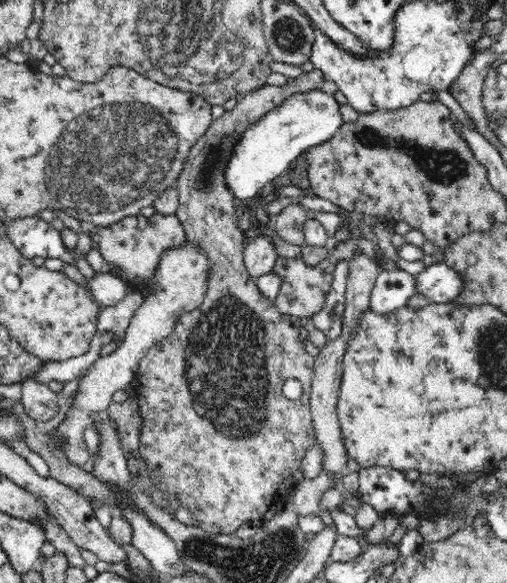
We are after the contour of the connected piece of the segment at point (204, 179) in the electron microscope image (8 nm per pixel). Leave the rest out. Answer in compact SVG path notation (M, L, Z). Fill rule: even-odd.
M314 69L309 73L303 74L302 77L292 78L292 80L283 86L263 86L262 88L252 91L250 94L244 94L242 99L235 104L231 111L225 111L223 116L212 120L211 125L205 129L205 135L202 135L189 151L185 165L179 173L177 179L177 191L179 194L179 205L175 211L175 216L179 218L183 230L185 230L188 241L196 243L200 249L206 251L210 263L210 276L208 279L208 288L204 295L204 300L193 311L183 314L175 324L173 331L163 338L159 344L154 345L140 360L136 375L137 396L135 401L141 408L143 420L146 422L140 431L140 447L139 454L143 460L147 460L152 469L156 469L156 475L164 479L164 483L168 483L168 491L172 493L179 501L189 510L195 519L201 522L201 528L205 532L215 535L232 534L244 524L252 523L255 527L262 523L269 522L273 516L277 515L281 508L286 504L286 500L291 495L293 486L303 480L302 469L303 458L306 456L308 449L313 447L317 442L313 438L312 430L312 414L310 411L310 393L312 387L312 375L314 372L315 356L308 354L305 350L303 340L300 336L300 328L303 323L302 319L281 313L274 304L273 299L265 297L259 291L255 277L250 277L246 267L244 266L244 237L245 232L238 226L236 222L236 206L234 202L236 197L233 192L226 187L223 175L223 169L235 149L235 143L241 139L243 132L253 123L257 123L268 111L275 109L280 103L283 103L288 97L295 94L304 94L313 90L319 90L324 82L324 75L321 70ZM287 379L296 379L303 384L303 395L295 401L289 401L282 393L282 388Z

